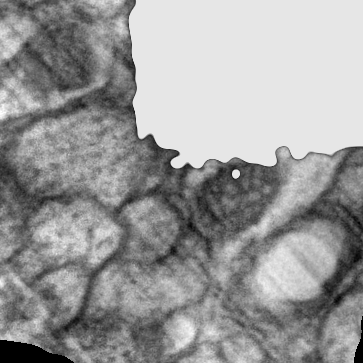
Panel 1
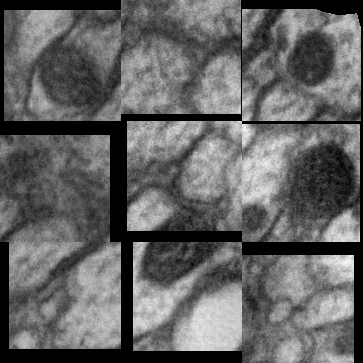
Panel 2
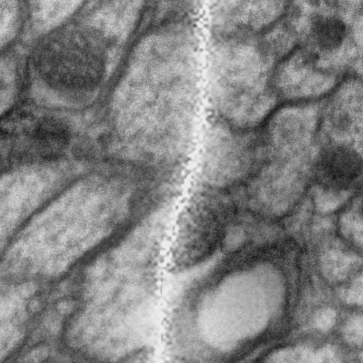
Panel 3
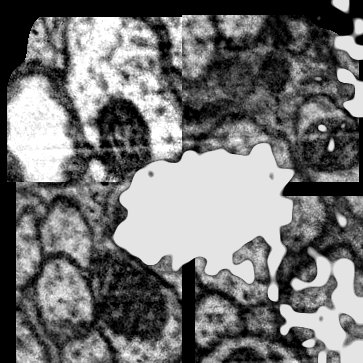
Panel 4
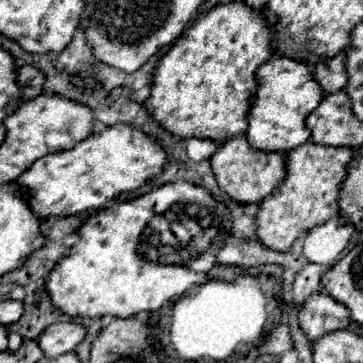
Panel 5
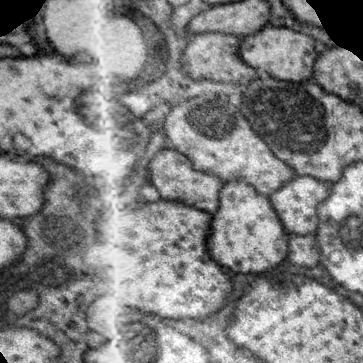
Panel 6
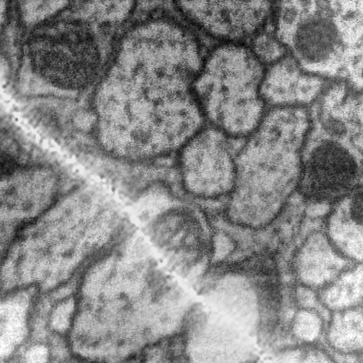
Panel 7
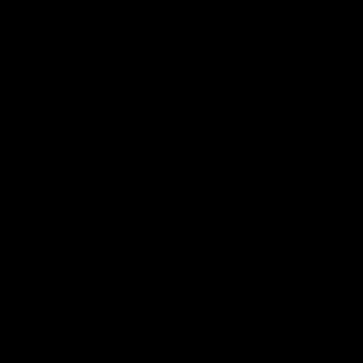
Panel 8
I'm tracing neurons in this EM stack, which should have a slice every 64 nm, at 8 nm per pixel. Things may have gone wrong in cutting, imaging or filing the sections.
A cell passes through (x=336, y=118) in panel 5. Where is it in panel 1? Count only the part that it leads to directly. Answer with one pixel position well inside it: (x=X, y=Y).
(x=67, y=287)

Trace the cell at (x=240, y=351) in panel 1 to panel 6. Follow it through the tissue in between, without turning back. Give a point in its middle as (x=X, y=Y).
(x=215, y=56)

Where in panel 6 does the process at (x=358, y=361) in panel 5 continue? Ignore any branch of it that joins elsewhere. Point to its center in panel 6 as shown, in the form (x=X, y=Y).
(x=245, y=17)

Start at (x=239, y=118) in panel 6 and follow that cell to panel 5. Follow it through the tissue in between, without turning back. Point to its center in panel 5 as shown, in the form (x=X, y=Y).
(x=314, y=174)

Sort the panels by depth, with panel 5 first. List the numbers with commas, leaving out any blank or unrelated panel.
5, 1, 3, 7, 2, 4, 6

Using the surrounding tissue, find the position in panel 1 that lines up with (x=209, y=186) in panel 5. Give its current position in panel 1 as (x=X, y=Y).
(x=173, y=208)

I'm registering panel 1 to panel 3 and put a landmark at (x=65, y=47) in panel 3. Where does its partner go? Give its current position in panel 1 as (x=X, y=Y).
(x=56, y=48)

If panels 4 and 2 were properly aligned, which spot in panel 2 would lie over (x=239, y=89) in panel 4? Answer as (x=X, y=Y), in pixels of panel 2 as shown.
(x=46, y=191)

